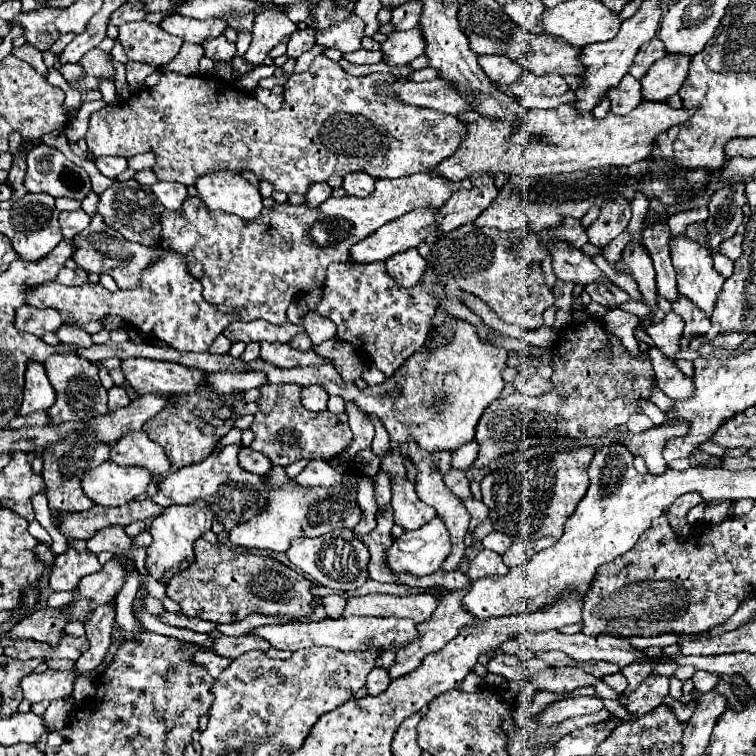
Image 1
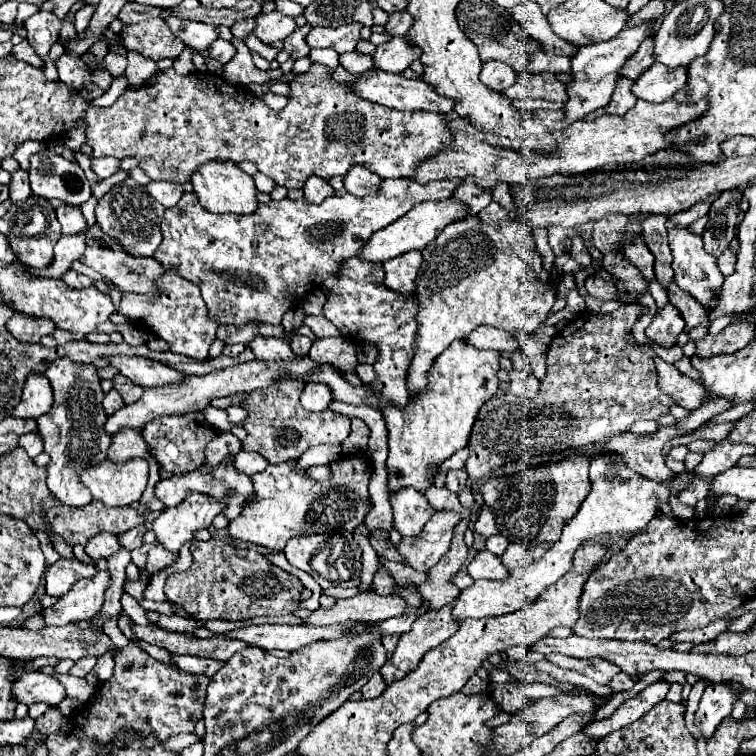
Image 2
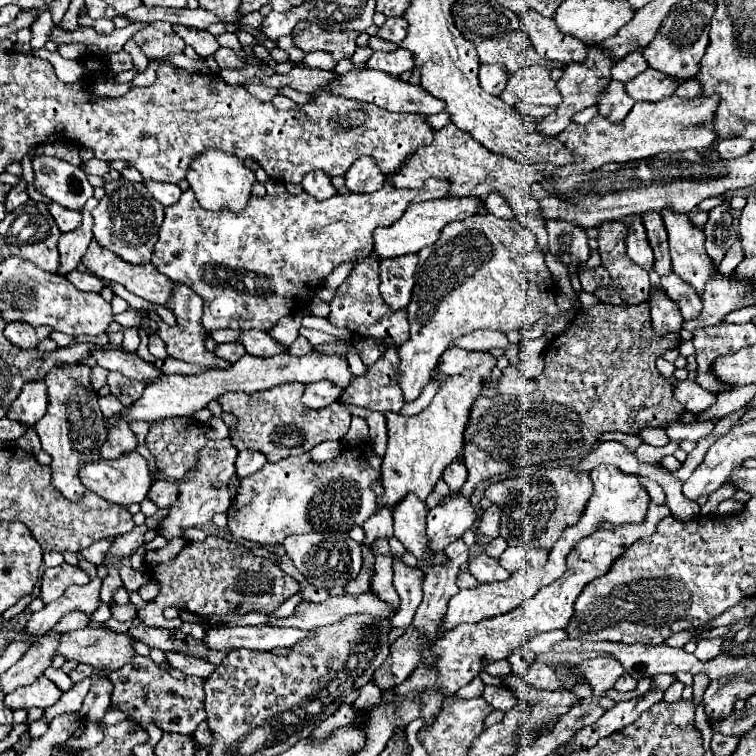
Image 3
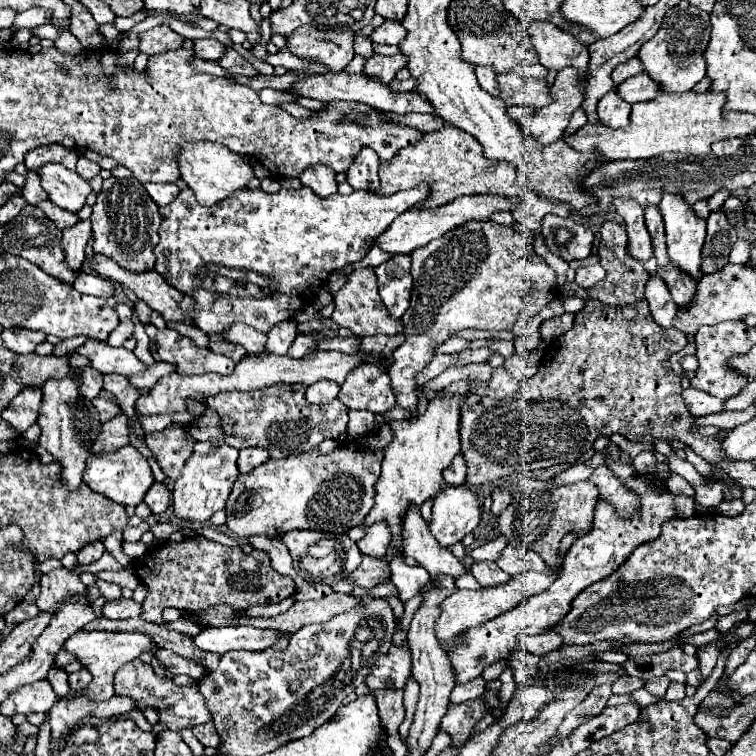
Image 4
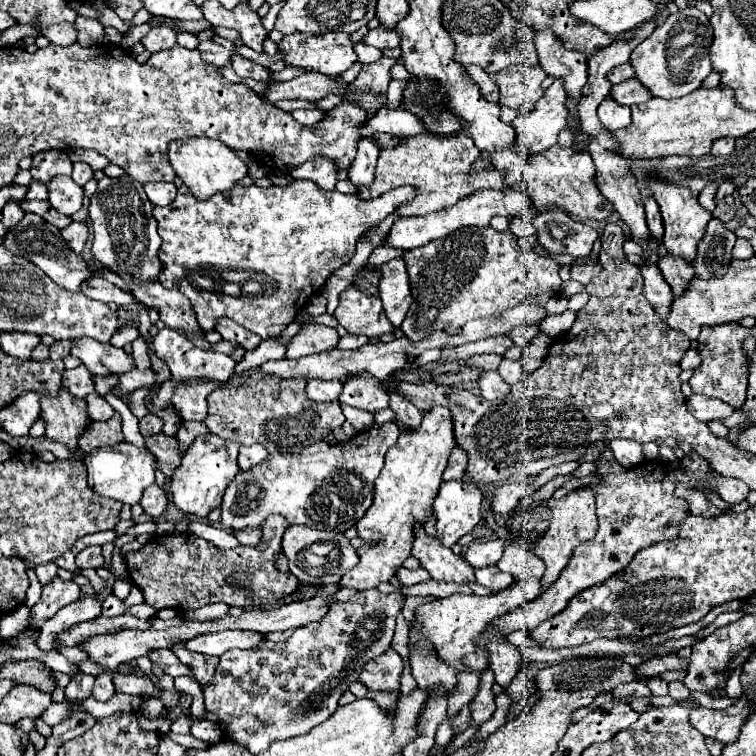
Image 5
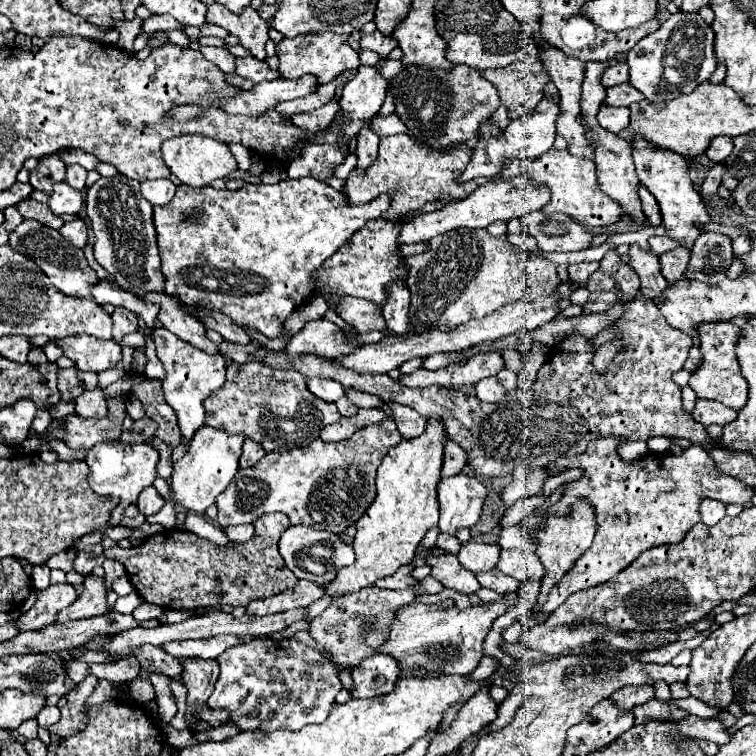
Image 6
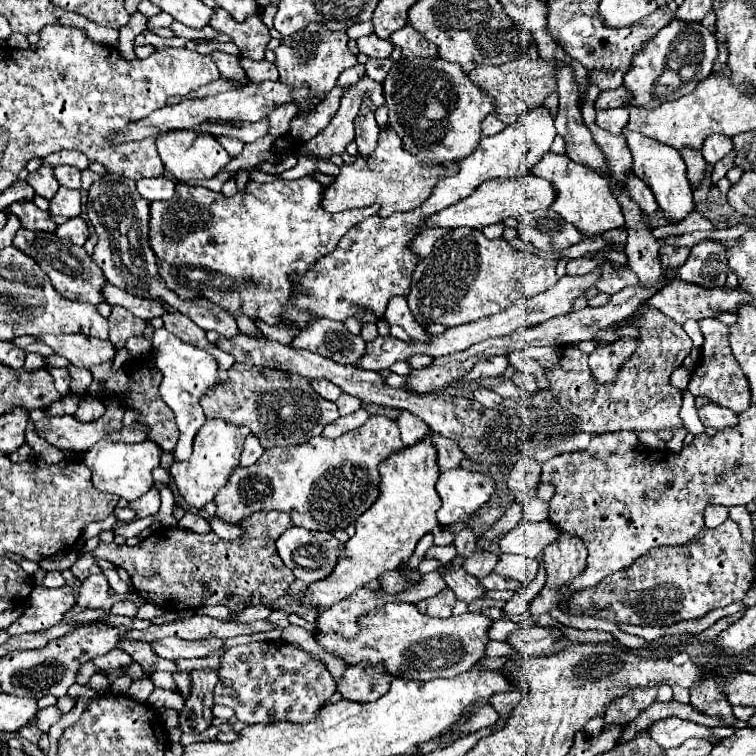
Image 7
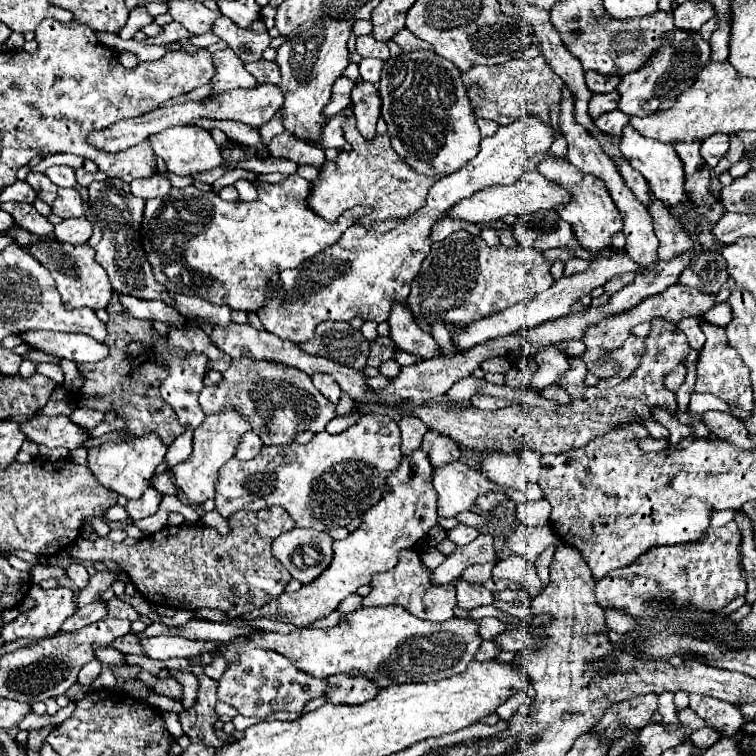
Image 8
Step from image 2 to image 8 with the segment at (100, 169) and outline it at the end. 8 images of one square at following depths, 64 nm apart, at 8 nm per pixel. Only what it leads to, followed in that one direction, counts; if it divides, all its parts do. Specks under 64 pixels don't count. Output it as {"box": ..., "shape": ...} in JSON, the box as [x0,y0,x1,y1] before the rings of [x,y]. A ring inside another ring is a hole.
{"box":[44,166,76,188],"shape":[[[50,166],[50,168],[46,168],[44,174],[56,186],[62,186],[62,188],[74,188],[76,186],[76,176],[74,176],[74,170],[70,166]]]}

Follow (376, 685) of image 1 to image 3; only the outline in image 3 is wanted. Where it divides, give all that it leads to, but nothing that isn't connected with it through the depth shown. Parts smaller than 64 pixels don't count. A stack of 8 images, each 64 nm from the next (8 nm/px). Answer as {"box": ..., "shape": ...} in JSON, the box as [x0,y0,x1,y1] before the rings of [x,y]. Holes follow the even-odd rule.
{"box":[352,682,380,710],"shape":[[[368,682],[362,690],[360,690],[360,696],[352,702],[352,708],[354,710],[372,710],[376,704],[380,702],[380,688],[378,686],[372,686],[372,682]]]}

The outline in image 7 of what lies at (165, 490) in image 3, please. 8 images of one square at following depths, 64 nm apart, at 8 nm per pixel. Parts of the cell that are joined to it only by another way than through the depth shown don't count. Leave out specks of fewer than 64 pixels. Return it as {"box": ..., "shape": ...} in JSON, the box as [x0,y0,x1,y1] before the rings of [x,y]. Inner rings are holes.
{"box":[128,488,160,518],"shape":[[[150,488],[144,496],[140,496],[138,500],[130,502],[128,504],[138,518],[146,518],[146,516],[154,516],[158,514],[158,508],[160,508],[160,494],[158,494],[158,488]]]}

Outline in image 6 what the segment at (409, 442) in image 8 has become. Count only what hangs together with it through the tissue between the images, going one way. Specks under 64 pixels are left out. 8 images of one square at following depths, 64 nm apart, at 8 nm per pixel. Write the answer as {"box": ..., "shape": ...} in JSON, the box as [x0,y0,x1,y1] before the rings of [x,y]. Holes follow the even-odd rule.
{"box":[390,406,426,438],"shape":[[[390,406],[394,412],[394,422],[402,434],[402,438],[416,438],[426,430],[426,422],[424,418],[420,418],[420,414],[416,414],[414,410],[410,410],[408,406]]]}

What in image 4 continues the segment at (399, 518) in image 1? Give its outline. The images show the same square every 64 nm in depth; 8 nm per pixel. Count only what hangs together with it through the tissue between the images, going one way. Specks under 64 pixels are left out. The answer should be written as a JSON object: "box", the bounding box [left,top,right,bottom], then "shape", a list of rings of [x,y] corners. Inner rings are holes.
{"box":[402,508,466,578],"shape":[[[410,508],[402,522],[404,556],[412,556],[432,578],[466,574],[466,566],[448,548],[442,548],[432,536],[428,524],[422,520],[418,508]]]}

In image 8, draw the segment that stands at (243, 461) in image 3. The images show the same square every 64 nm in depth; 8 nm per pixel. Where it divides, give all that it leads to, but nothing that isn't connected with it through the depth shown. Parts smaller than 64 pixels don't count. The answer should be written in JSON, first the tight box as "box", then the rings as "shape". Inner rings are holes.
{"box":[236,430,262,460],"shape":[[[252,430],[248,434],[244,434],[236,446],[236,458],[240,460],[252,460],[262,448],[262,440],[258,438],[258,434],[254,434]]]}

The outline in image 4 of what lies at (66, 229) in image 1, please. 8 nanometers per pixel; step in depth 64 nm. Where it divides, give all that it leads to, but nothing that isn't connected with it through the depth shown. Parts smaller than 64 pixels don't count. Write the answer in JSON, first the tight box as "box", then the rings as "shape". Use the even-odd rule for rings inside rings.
{"box":[36,200,78,230],"shape":[[[50,200],[38,202],[36,206],[38,206],[40,210],[44,210],[44,214],[46,214],[48,218],[52,218],[52,222],[54,222],[60,230],[70,228],[70,226],[74,226],[74,224],[78,222],[78,216],[76,216],[76,214],[68,214],[66,210],[60,210],[58,206],[52,206],[52,202],[50,202]]]}

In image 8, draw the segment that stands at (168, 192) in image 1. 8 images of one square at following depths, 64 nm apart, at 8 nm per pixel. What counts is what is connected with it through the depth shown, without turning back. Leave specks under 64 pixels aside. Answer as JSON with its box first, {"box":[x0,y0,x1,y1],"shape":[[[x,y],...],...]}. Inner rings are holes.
{"box":[130,174,170,200],"shape":[[[152,174],[148,178],[140,178],[140,180],[132,180],[130,182],[130,192],[136,194],[138,198],[150,200],[150,198],[164,198],[170,192],[170,182],[160,176],[160,174]]]}

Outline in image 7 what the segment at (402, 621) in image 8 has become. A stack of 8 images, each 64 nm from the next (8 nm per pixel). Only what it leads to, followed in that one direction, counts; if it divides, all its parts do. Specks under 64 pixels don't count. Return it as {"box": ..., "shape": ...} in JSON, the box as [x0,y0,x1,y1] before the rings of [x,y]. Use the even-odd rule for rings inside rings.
{"box":[314,602,490,680],"shape":[[[390,602],[384,608],[368,610],[358,624],[360,630],[354,638],[344,638],[338,632],[314,632],[314,640],[332,656],[344,660],[346,666],[366,664],[374,668],[382,664],[392,678],[434,680],[468,672],[484,656],[490,618],[480,612],[466,612],[452,618],[428,618],[428,614],[420,614],[412,604]]]}

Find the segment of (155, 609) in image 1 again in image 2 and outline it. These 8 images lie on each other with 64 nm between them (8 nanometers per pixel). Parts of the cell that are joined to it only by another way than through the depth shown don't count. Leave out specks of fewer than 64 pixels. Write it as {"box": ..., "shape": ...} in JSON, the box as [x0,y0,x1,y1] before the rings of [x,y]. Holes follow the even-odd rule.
{"box":[125,573,148,601],"shape":[[[141,573],[136,581],[126,585],[125,591],[138,601],[140,598],[144,598],[143,592],[147,584],[148,579]]]}

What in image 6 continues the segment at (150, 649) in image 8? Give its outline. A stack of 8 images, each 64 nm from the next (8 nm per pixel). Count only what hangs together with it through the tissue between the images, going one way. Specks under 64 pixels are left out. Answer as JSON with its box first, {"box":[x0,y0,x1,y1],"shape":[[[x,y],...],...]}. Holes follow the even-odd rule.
{"box":[160,636,240,658],"shape":[[[216,636],[208,640],[176,640],[160,646],[174,658],[218,658],[230,646],[240,644],[238,636]]]}

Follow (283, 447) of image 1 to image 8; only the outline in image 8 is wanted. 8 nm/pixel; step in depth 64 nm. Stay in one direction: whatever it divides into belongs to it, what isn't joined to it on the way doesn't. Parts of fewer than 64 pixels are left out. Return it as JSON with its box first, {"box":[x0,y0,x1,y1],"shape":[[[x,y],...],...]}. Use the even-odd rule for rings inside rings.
{"box":[198,356,336,446],"shape":[[[250,356],[234,358],[230,368],[222,374],[222,382],[200,390],[198,402],[206,414],[222,410],[224,406],[236,406],[236,410],[248,418],[252,432],[256,432],[266,446],[292,444],[300,428],[322,432],[336,416],[336,406],[312,386],[310,376],[274,360],[254,360]]]}

